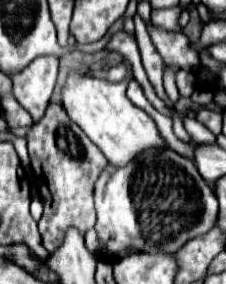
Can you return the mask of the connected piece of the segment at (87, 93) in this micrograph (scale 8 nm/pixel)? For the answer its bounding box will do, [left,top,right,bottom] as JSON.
[61,69,165,167]

